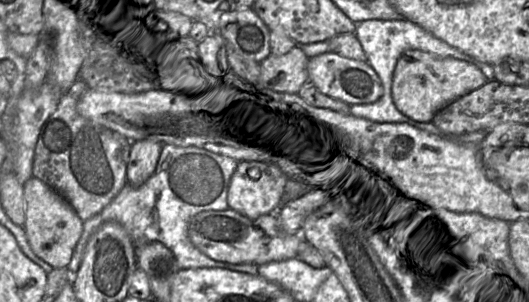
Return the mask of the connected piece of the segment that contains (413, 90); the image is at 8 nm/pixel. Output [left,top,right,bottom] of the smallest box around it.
[392,49,487,122]

